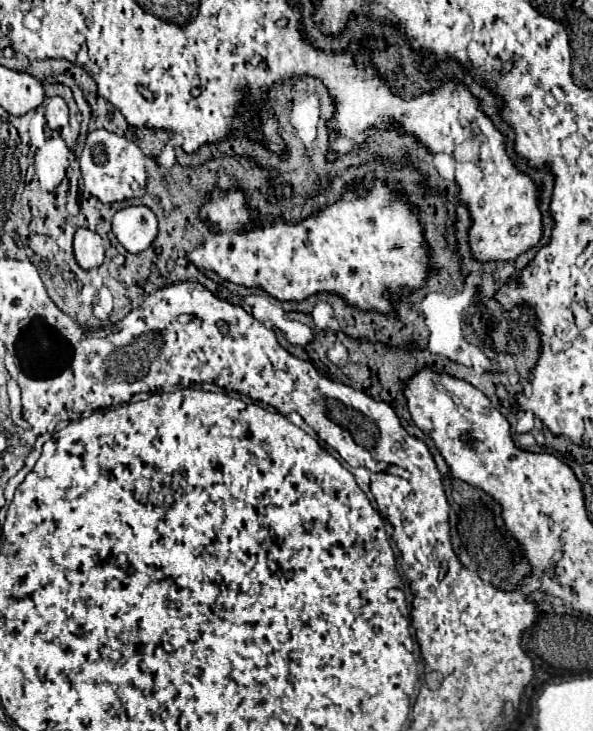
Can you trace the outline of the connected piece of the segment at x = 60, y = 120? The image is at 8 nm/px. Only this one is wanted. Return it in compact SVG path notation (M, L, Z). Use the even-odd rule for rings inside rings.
M51 97L45 101L45 119L47 119L47 125L55 131L55 129L61 129L63 125L67 125L69 121L69 109L67 109L67 103L63 101L63 97Z

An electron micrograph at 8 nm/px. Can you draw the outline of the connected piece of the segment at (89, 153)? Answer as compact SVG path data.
M95 129L87 135L87 141L81 153L81 173L83 173L85 191L101 199L103 203L135 199L143 195L143 187L147 179L145 155L133 141L105 129Z

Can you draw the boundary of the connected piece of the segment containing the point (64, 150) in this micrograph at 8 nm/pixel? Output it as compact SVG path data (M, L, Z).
M51 137L35 153L35 171L43 191L53 191L69 167L69 147L61 137Z

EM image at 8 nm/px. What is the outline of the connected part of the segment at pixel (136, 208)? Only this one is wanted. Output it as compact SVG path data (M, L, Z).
M131 205L113 215L113 233L129 253L147 249L157 235L155 213L145 205Z

